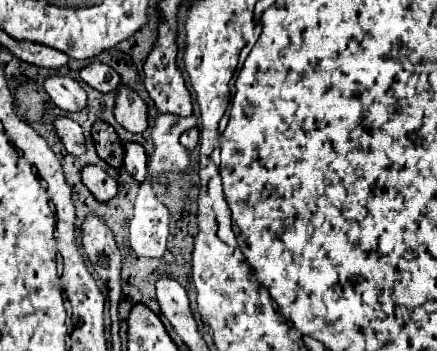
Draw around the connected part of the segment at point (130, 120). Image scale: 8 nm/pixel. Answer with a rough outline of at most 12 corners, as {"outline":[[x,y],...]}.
{"outline":[[119,86],[115,120],[131,134],[149,126],[137,92]]}

